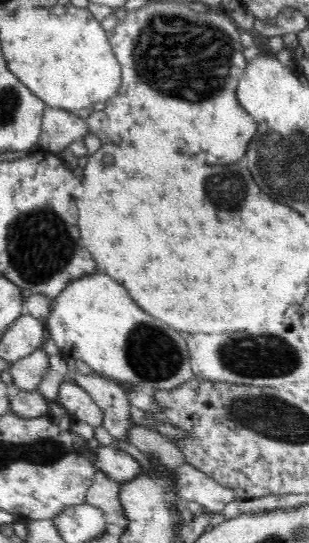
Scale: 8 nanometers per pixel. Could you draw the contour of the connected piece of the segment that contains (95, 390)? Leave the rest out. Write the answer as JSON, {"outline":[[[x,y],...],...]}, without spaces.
{"outline":[[[70,373],[68,377],[81,386],[103,411],[103,426],[114,440],[125,442],[127,430],[131,428],[131,401],[123,386],[99,374],[78,375]]]}

